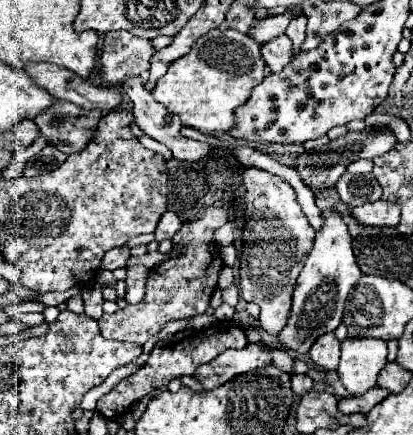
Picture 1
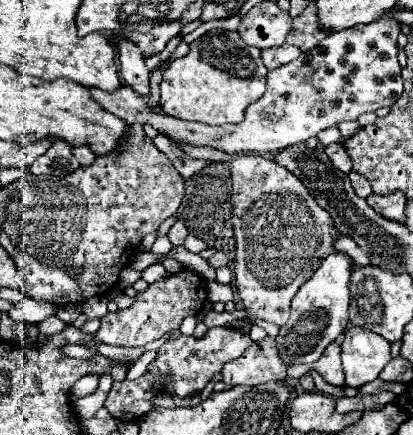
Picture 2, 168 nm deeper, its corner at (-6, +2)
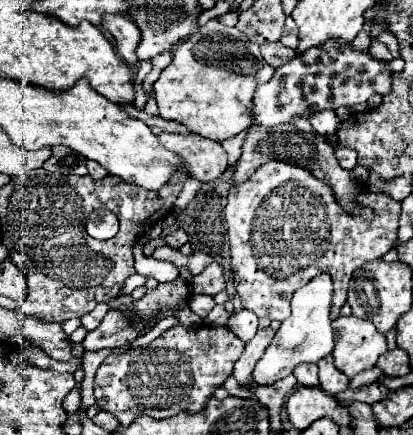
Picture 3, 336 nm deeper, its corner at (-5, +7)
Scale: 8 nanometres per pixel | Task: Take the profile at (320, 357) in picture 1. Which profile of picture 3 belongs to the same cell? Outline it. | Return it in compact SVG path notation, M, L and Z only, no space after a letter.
M323 357L323 361L317 363L319 365L319 381L321 381L321 389L327 391L329 395L337 395L343 389L349 387L349 381L345 373L341 373L335 365L333 365L333 357Z

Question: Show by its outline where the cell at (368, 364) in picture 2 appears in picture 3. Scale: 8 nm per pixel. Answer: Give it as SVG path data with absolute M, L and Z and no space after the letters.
M355 315L339 317L333 321L335 327L335 349L333 359L335 367L347 377L375 367L379 355L387 351L385 335L371 325L367 319Z

